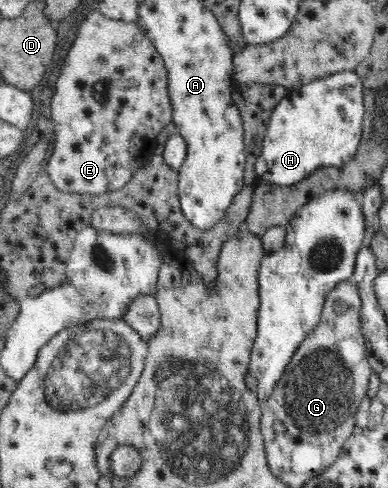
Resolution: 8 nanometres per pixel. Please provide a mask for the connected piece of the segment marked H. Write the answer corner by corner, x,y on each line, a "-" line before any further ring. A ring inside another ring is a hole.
343,71
289,90
272,111
261,155
254,163
258,180
293,186
325,168
341,168
355,155
363,131
364,85
356,71

